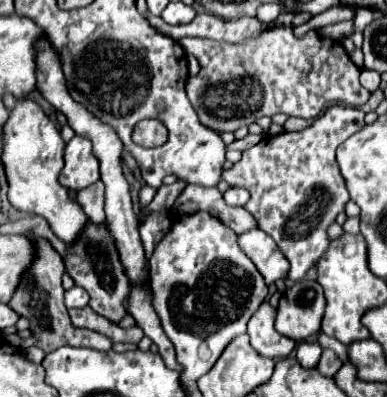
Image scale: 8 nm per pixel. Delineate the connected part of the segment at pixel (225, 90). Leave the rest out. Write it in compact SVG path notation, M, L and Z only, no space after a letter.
M290 27L268 29L264 35L260 35L260 39L244 41L244 45L184 37L180 39L180 45L188 55L194 55L200 61L202 69L196 77L188 79L186 93L200 117L200 123L208 125L214 131L236 131L244 125L252 125L258 117L264 115L272 117L274 113L286 113L288 117L316 119L330 105L362 107L370 97L370 91L360 85L358 81L360 69L352 63L346 49L338 41L326 39L312 31L308 31L302 39L296 39Z

